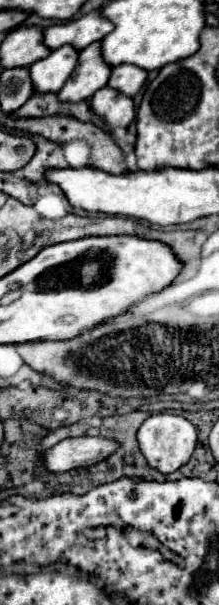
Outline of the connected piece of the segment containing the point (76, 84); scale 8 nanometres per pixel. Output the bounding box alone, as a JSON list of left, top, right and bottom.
[59,41,111,101]

